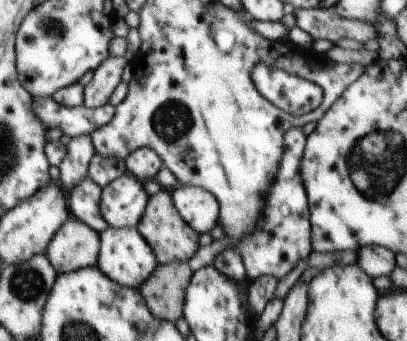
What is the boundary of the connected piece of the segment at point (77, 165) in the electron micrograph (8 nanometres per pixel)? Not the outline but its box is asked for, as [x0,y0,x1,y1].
[58,136,95,194]

